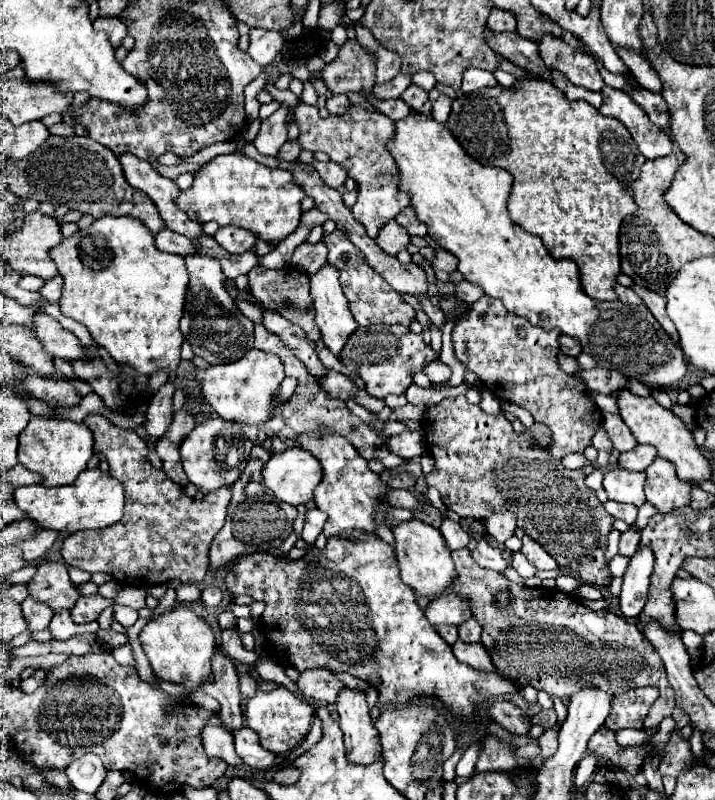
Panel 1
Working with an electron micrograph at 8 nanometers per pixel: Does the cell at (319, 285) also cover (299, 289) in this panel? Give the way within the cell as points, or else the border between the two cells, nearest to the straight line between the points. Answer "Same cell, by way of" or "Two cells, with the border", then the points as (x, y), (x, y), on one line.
Two cells, with the border (309, 277), (310, 296), (313, 300), (313, 311), (315, 311), (315, 321), (317, 327), (320, 329), (321, 338)

